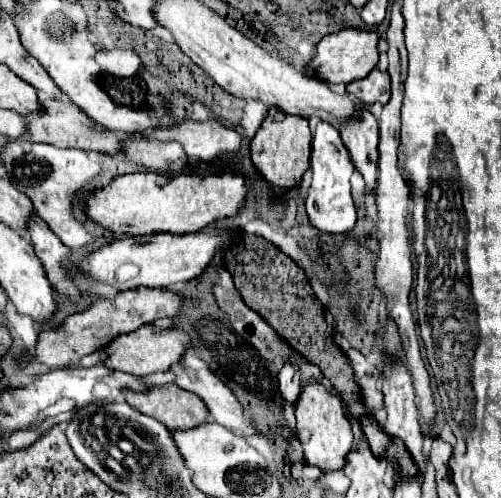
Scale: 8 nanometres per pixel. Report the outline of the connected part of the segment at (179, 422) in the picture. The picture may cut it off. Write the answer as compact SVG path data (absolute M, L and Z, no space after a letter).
M175 384L151 388L145 394L127 392L125 400L139 412L157 418L171 430L189 430L205 424L209 412L205 402Z

